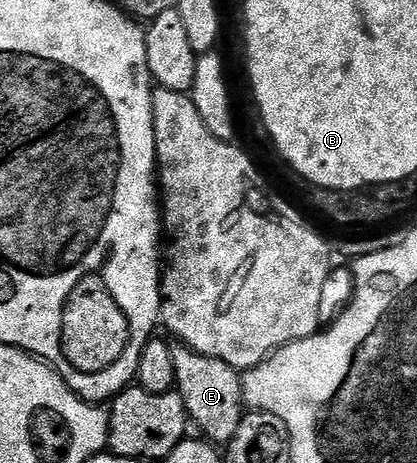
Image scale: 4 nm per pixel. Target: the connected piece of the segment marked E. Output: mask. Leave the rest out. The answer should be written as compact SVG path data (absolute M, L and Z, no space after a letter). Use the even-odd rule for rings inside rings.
M173 344L172 355L176 380L174 389L180 394L188 412L188 419L202 427L204 437L209 442L220 447L227 446L238 431L240 420L246 412L241 374L234 367L222 363L222 359L196 353L187 345Z

